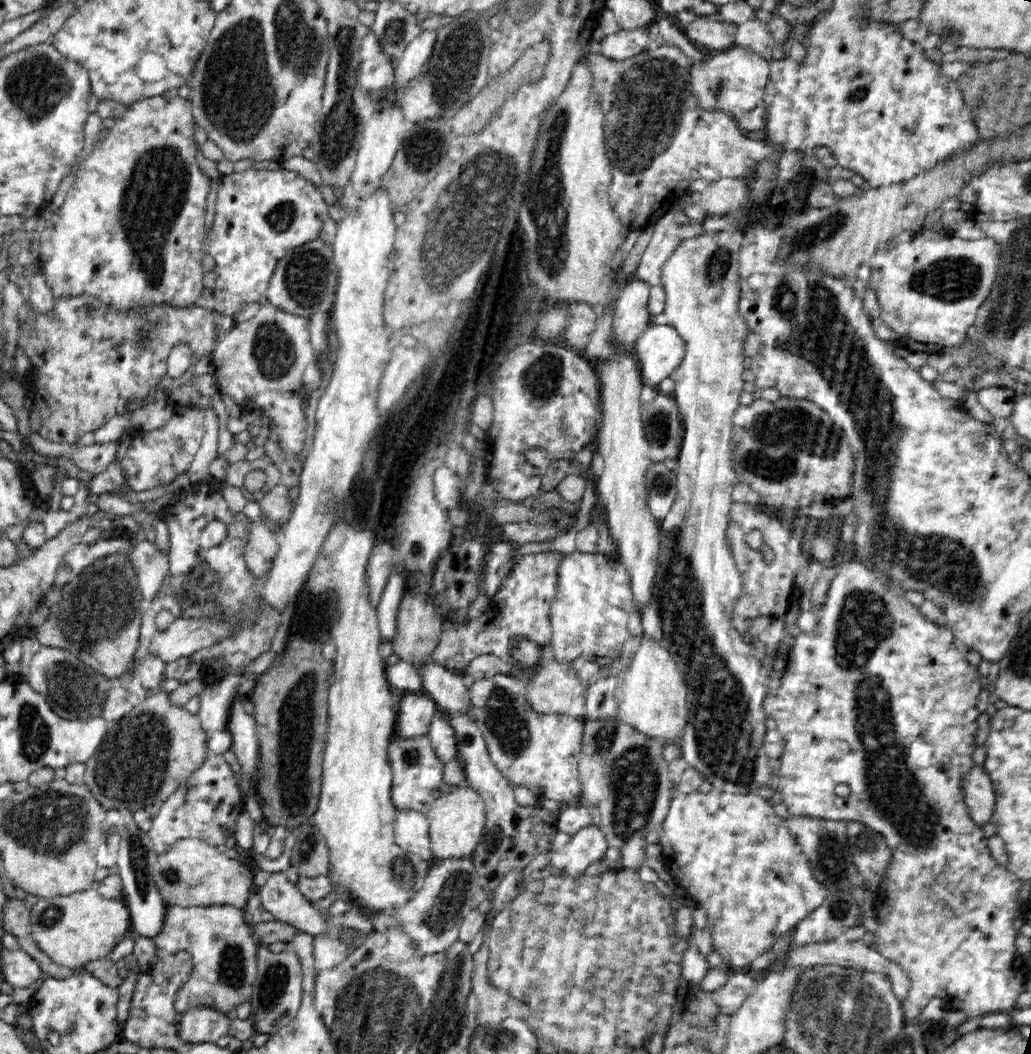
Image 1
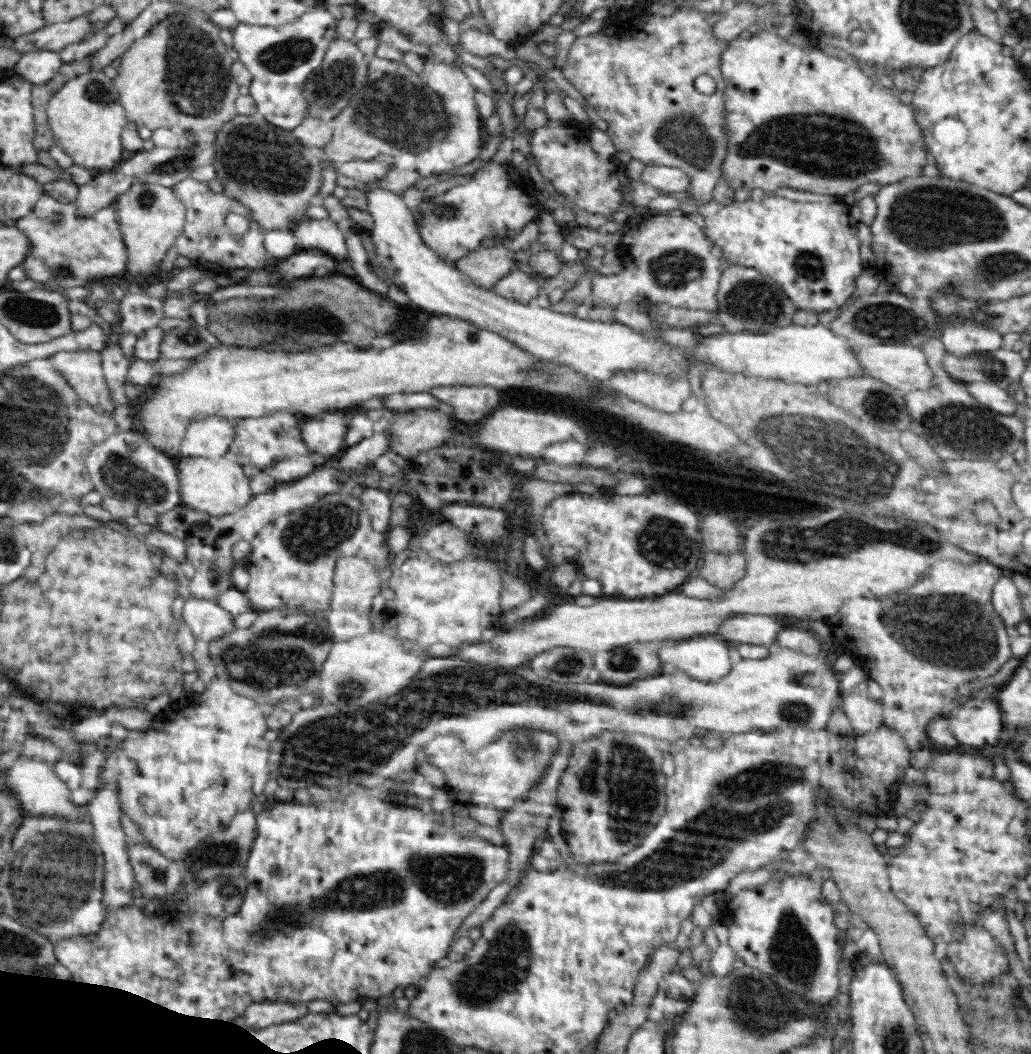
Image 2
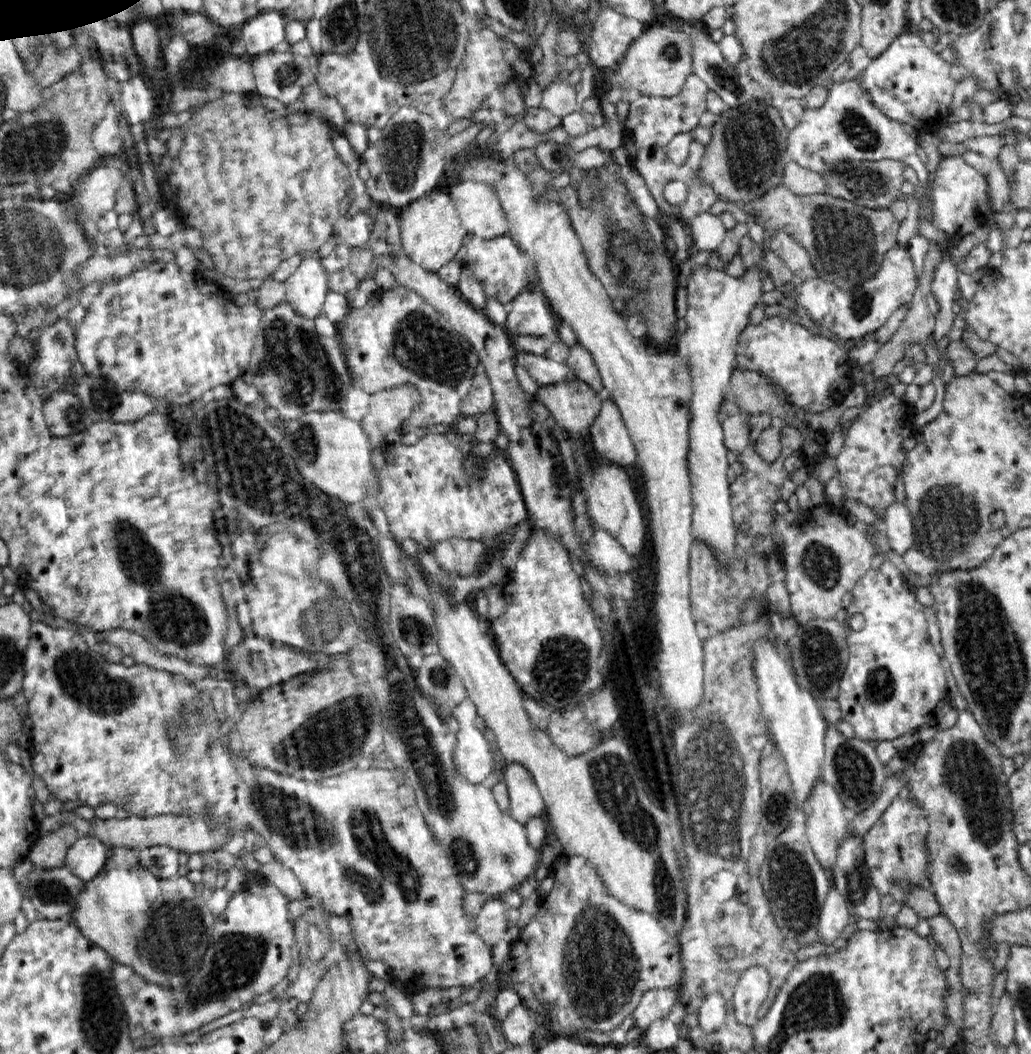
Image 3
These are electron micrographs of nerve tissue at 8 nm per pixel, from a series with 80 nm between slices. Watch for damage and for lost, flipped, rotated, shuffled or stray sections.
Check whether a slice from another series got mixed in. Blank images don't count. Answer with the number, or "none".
none

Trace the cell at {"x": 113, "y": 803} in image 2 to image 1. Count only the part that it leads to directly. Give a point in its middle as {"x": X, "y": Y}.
{"x": 859, "y": 955}

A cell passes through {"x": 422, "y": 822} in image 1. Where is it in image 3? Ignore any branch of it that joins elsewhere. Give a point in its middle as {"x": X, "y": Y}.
{"x": 479, "y": 207}

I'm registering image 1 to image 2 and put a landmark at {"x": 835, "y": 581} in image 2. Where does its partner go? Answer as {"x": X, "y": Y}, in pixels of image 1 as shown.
{"x": 591, "y": 212}

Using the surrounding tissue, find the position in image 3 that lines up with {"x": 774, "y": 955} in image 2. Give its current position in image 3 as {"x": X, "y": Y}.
{"x": 231, "y": 938}

